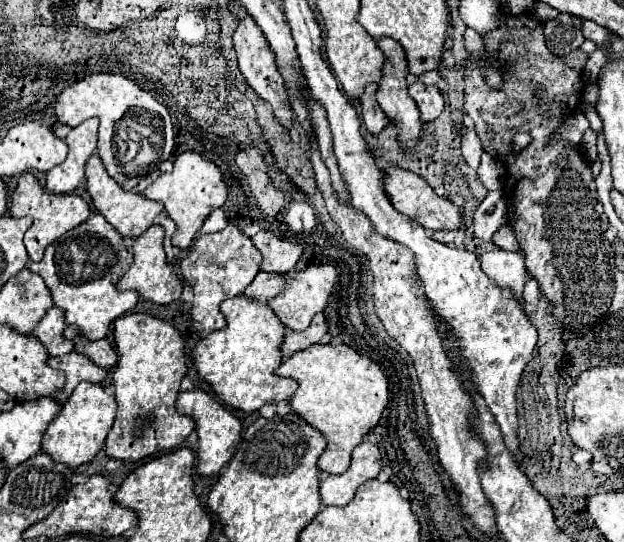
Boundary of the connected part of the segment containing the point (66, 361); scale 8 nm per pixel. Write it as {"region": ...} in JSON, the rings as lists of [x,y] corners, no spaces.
{"region":[[[70,352],[70,354],[64,354],[64,356],[58,356],[58,358],[50,358],[48,366],[56,368],[56,370],[62,370],[66,374],[66,384],[64,384],[64,390],[60,394],[52,394],[50,398],[54,398],[60,406],[70,398],[72,390],[76,388],[76,384],[80,382],[92,382],[92,384],[98,384],[106,378],[106,372],[104,368],[98,368],[96,364],[90,362],[90,358],[78,354],[78,352]]]}

